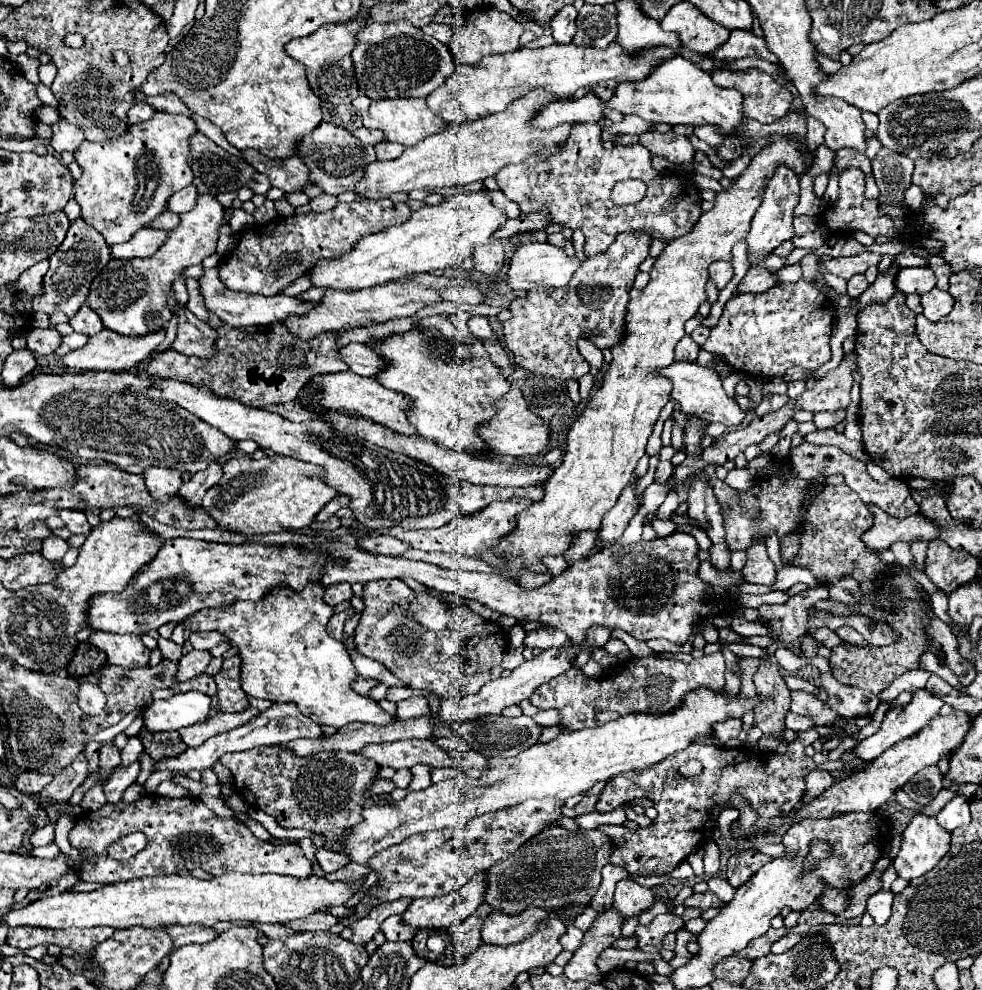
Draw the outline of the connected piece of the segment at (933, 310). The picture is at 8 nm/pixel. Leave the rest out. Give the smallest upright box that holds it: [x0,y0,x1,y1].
[921,289,955,321]

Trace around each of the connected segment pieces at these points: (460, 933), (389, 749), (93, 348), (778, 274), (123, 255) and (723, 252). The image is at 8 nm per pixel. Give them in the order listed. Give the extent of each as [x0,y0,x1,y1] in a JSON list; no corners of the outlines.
[[449,903,493,959],[359,739,453,769],[63,329,165,371],[773,263,801,283],[111,229,167,259],[479,135,811,583]]

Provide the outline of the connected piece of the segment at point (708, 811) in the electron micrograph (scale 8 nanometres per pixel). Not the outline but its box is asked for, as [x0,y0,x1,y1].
[597,729,819,877]

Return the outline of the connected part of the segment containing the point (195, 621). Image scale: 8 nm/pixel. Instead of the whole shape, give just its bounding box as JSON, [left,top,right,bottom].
[189,583,393,727]

